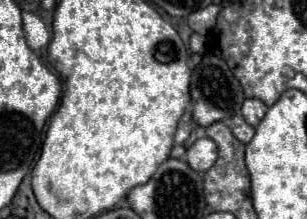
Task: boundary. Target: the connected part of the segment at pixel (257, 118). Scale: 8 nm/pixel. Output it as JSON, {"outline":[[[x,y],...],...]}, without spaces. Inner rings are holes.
{"outline":[[[247,98],[241,106],[241,114],[251,126],[257,126],[261,122],[261,118],[265,116],[265,112],[267,112],[267,106],[257,98]]]}

